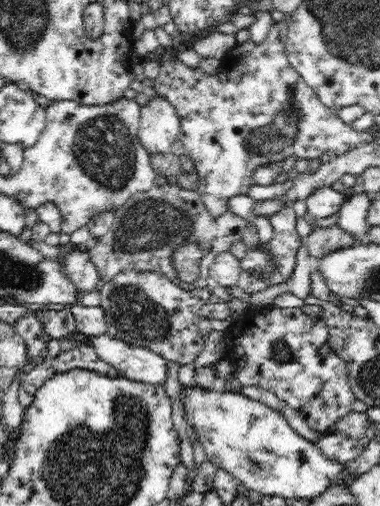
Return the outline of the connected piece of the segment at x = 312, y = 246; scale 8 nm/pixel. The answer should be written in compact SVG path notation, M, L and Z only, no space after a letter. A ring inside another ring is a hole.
M321 227L316 231L311 231L309 235L303 238L309 255L315 259L321 260L330 252L337 249L347 248L356 244L353 235L341 231L341 227Z

